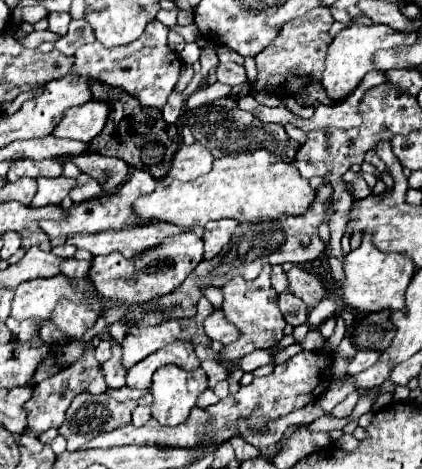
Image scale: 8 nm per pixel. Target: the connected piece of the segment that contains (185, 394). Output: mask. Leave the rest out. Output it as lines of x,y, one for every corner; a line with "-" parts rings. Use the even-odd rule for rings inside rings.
175,364
161,366
153,374
151,416
163,426
177,426
187,420
203,390
207,390
203,368
183,370

